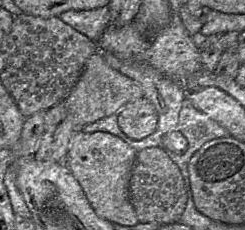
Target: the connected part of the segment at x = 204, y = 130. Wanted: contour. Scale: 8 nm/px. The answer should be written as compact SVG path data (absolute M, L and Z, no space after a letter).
M140 61L123 62L123 64L119 66L119 69L116 70L118 70L124 76L135 81L142 89L143 97L149 100L156 108L158 114L158 124L156 131L142 140L130 139L119 128L117 123L117 115L113 115L84 126L81 132L85 134L93 134L97 132L111 134L122 139L137 151L147 147L161 147L162 137L165 134L172 131L181 132L188 141L187 149L182 153L167 153L170 159L180 168L185 183L188 186L189 180L187 165L192 154L199 150L206 142L229 135L227 130L219 125L216 121L212 120L205 113L186 103L182 88L175 81L160 73L150 64Z

